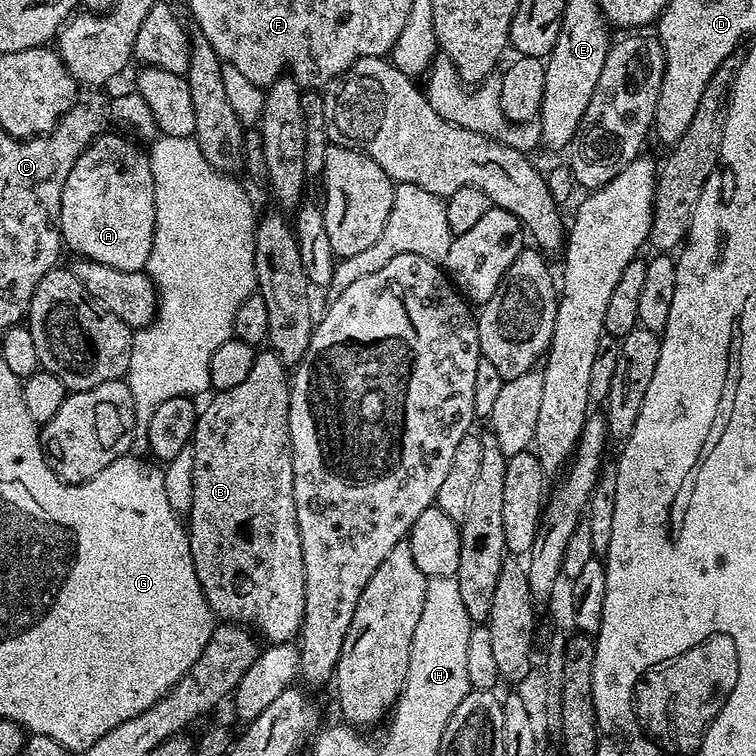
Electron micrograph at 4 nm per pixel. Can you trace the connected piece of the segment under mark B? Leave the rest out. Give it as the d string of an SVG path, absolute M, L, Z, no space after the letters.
M271 350L257 351L254 367L240 383L225 392L216 392L213 400L205 408L199 409L196 429L192 432L190 447L194 450L194 494L192 511L186 520L186 531L190 550L194 558L194 570L204 591L206 602L212 608L213 617L230 624L239 624L251 630L261 641L269 645L286 644L297 639L300 626L304 622L304 563L302 562L302 538L298 530L298 514L294 506L294 466L292 447L288 433L288 389L290 372Z

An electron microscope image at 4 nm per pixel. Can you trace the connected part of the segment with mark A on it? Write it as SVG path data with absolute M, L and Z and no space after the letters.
M101 134L74 162L70 178L62 190L60 235L63 243L77 257L114 266L114 270L143 272L147 269L156 229L156 203L154 202L154 174L150 170L145 149L137 146L123 134Z

